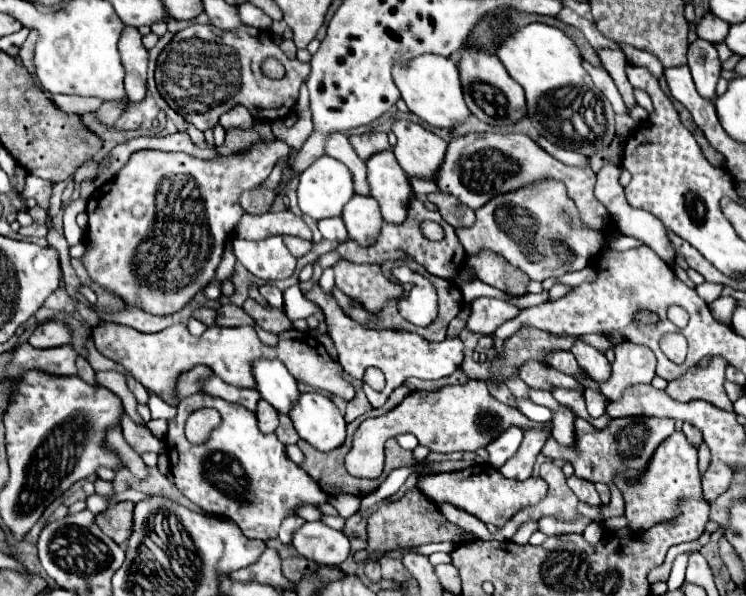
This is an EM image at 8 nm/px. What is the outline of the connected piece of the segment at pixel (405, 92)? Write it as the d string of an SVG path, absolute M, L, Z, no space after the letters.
M422 54L422 56L410 60L406 66L396 66L394 82L398 84L398 90L402 92L402 100L406 102L408 110L434 128L452 130L470 118L470 110L468 110L468 106L464 102L464 94L462 94L458 66L450 58Z

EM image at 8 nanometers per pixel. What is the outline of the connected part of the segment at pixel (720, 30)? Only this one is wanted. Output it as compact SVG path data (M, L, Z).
M708 12L708 14L700 20L700 24L696 26L698 38L708 40L708 42L712 42L712 44L724 42L728 30L730 30L730 24L728 24L728 22L722 22L722 20L720 20L718 16L714 16L712 12Z

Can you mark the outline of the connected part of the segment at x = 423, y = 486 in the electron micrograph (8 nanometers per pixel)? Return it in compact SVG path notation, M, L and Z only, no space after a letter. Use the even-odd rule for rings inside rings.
M476 464L466 470L458 470L458 472L420 474L416 486L418 486L418 490L422 490L422 494L426 498L430 498L430 502L434 502L434 504L448 502L448 504L476 516L484 524L494 524L496 528L502 528L522 508L542 502L548 492L546 482L542 478L528 478L522 482L508 480L490 464Z

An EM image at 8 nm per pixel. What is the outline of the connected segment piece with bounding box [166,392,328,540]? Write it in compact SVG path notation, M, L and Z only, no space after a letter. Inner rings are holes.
M202 392L184 398L178 404L176 418L168 422L166 444L168 444L170 466L172 466L172 476L174 476L176 488L186 498L190 498L196 506L200 506L204 512L210 512L210 514L216 514L216 516L224 516L224 518L234 520L248 538L258 538L258 540L278 538L280 522L286 516L294 516L298 506L306 506L306 504L318 506L318 504L324 504L328 500L328 496L320 490L320 486L298 464L294 464L288 458L286 446L274 434L262 434L258 430L256 414L250 412L250 410L246 410L246 408L242 408L242 406L238 406L238 404L220 400L220 398L202 394ZM204 406L216 408L222 414L222 426L218 430L214 430L214 434L210 436L210 440L206 444L194 446L194 444L190 444L186 440L184 426L188 416L193 411L204 408Z

